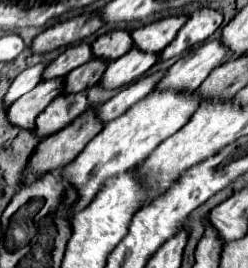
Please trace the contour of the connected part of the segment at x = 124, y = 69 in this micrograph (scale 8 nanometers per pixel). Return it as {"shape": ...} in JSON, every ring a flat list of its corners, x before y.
{"shape":[[132,47,122,57,110,61,110,65,102,77,102,85,108,89,114,89,114,87,132,83,132,81,140,79,158,61,160,61,160,53,148,53,148,51,140,51,140,49]]}

